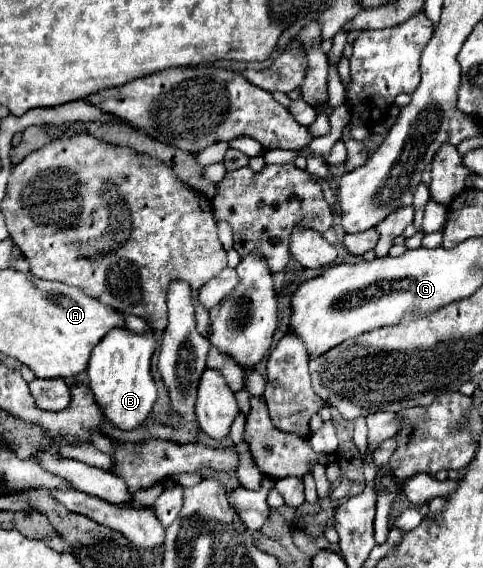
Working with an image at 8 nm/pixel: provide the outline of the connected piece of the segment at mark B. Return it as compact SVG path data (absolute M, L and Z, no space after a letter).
M112 328L112 332L108 332L108 336L104 336L104 340L100 340L100 344L96 344L92 350L88 362L90 388L110 424L120 430L138 428L152 412L156 400L156 384L150 372L150 360L154 350L156 336L152 330L136 334L128 328Z

